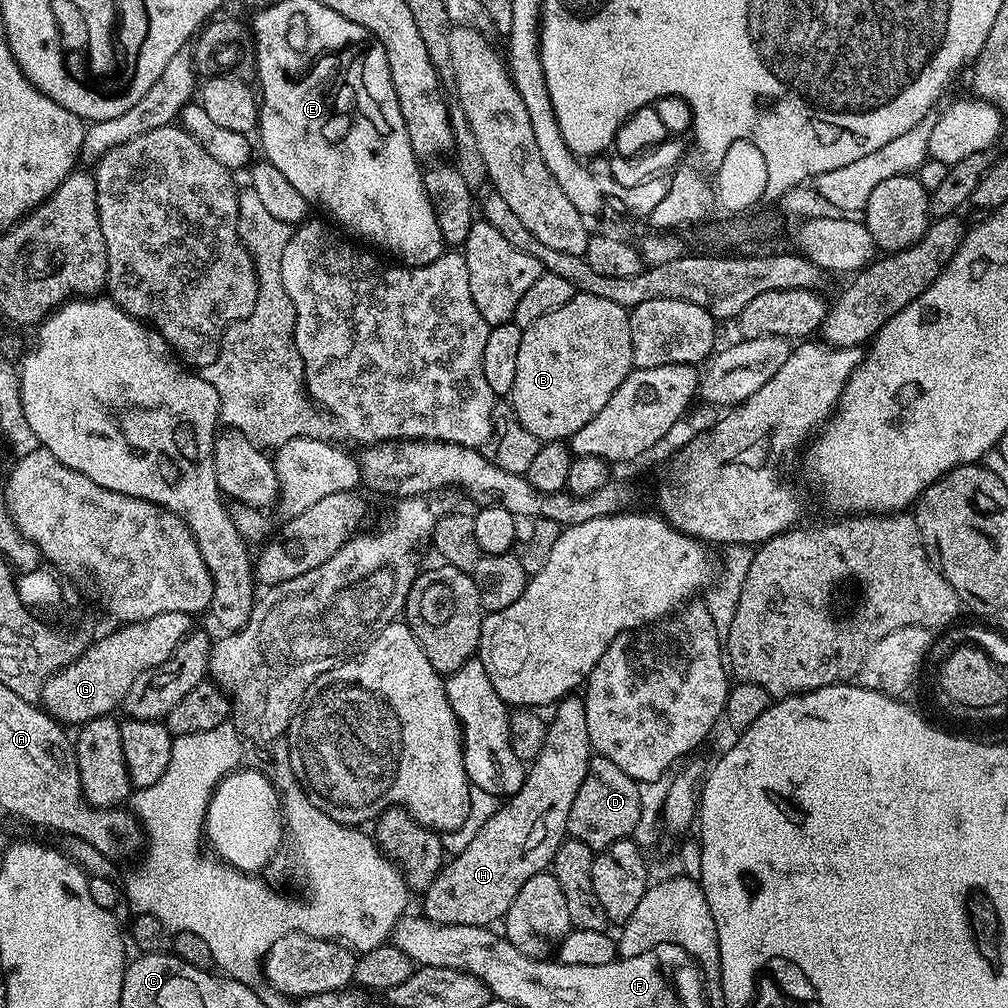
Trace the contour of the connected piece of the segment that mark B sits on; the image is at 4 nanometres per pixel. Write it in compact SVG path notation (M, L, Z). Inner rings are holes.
M577 292L566 306L542 314L538 322L524 328L510 403L518 422L534 438L568 442L610 402L614 390L632 371L629 309L607 298Z

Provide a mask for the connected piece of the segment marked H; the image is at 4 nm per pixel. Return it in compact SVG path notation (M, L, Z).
M570 694L559 701L553 711L554 716L547 723L547 734L542 742L542 750L538 758L531 761L520 789L501 803L497 812L471 839L470 846L453 855L441 868L438 878L434 878L431 886L423 892L423 915L434 923L478 927L495 925L495 920L497 923L510 910L510 902L514 902L518 890L522 890L524 883L551 865L558 846L568 836L570 806L574 806L578 786L582 786L582 778L586 778L588 763L592 761L594 753L586 725L583 699Z

